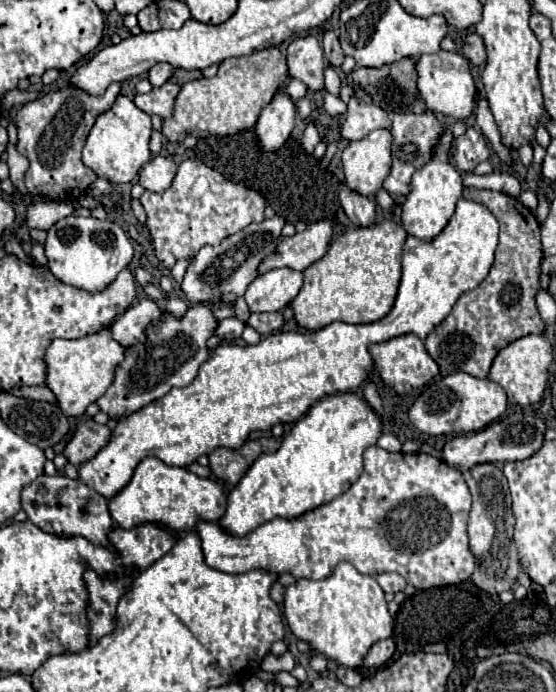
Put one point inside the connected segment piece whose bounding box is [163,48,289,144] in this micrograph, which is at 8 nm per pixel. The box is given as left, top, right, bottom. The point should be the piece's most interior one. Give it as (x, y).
(230, 102)

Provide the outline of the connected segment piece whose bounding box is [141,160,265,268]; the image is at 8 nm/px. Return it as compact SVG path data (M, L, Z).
M201 160L181 162L173 184L161 194L145 190L141 204L147 212L147 228L153 248L167 268L173 268L179 258L197 254L207 244L221 244L251 222L261 222L265 210L265 198L259 192L245 184L229 182Z

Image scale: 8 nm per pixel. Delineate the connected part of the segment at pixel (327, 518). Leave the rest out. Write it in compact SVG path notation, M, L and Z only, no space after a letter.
M369 446L363 456L367 456L365 470L345 494L297 518L273 518L245 536L229 534L217 522L199 520L193 530L197 536L201 536L205 564L227 574L267 570L271 574L291 574L295 578L321 580L331 574L337 562L345 560L351 562L361 574L369 576L377 576L381 572L397 572L407 580L407 584L419 590L469 580L475 570L475 556L469 552L467 540L471 494L463 480L463 474L429 454L391 454L381 450L379 446Z

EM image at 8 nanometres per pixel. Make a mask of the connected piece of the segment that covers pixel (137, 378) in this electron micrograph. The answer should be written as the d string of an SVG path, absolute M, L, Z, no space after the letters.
M211 302L191 304L181 318L163 312L163 316L151 322L145 330L147 340L125 350L125 360L117 366L113 384L97 400L101 412L105 412L111 420L119 420L165 396L173 386L187 386L193 382L199 366L209 358L207 340L213 336L217 326L219 320L213 314Z

